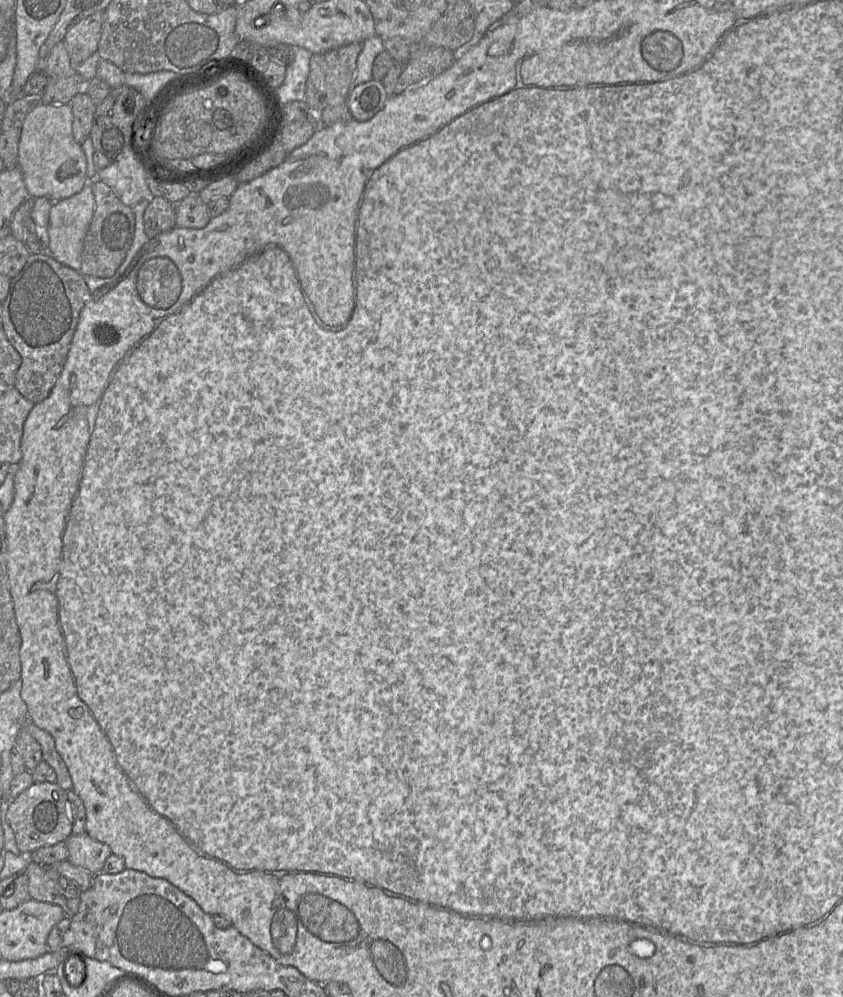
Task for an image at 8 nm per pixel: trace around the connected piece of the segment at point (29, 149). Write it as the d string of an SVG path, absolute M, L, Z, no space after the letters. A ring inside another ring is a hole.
M38 104L26 116L18 147L18 167L31 198L46 197L59 201L79 193L86 182L87 162L82 145L76 142L72 131L72 109L70 104Z

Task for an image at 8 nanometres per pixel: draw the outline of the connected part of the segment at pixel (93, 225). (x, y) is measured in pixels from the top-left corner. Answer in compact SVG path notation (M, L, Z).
M101 180L92 184L92 192L95 209L84 240L80 273L99 278L111 278L123 263L132 244L135 216L132 209L125 205L118 195Z

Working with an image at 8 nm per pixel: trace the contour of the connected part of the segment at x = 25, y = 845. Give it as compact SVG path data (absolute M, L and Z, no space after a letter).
M34 782L10 802L6 818L23 855L29 855L44 846L65 842L72 835L73 808L67 792L56 783Z

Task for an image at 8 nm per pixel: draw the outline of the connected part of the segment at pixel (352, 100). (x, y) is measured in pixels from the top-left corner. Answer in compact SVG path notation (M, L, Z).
M372 79L351 89L347 105L353 119L367 121L384 108L389 97L383 84Z

